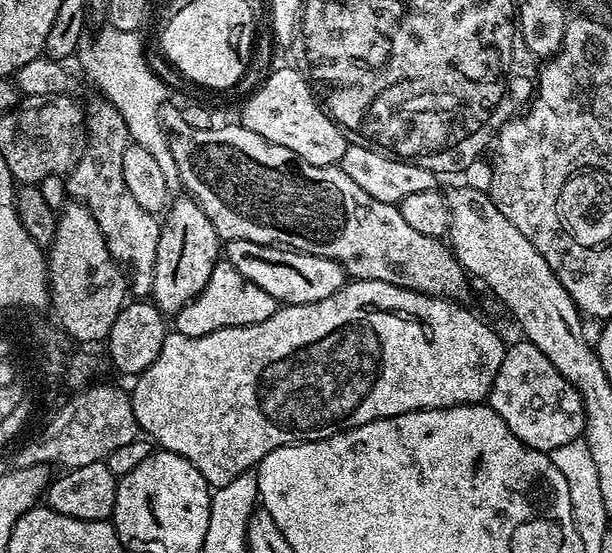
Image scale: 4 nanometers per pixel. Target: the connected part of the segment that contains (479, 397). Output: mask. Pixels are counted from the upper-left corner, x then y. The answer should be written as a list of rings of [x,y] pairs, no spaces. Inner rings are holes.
[[[350,279],[335,294],[331,294],[331,298],[323,298],[319,302],[311,302],[310,304],[287,304],[278,307],[275,314],[271,314],[271,318],[267,318],[267,322],[259,322],[255,326],[231,326],[223,330],[215,330],[211,334],[203,334],[199,338],[187,338],[183,334],[179,334],[176,330],[170,331],[163,342],[163,350],[159,350],[159,358],[155,358],[155,362],[151,362],[151,366],[147,366],[147,370],[143,370],[140,376],[132,381],[131,399],[133,402],[133,413],[135,414],[135,422],[138,429],[150,441],[158,440],[160,447],[166,452],[174,452],[183,458],[187,458],[187,462],[191,462],[203,474],[203,478],[214,489],[227,486],[227,482],[231,482],[235,478],[239,478],[239,474],[256,469],[262,458],[271,450],[275,450],[279,446],[287,446],[288,444],[302,444],[305,440],[322,440],[328,436],[335,435],[336,432],[345,432],[349,428],[358,428],[372,420],[382,420],[388,416],[398,416],[404,412],[414,412],[416,408],[450,408],[456,404],[480,404],[489,395],[489,388],[495,382],[495,374],[499,374],[499,366],[505,357],[506,341],[501,341],[501,336],[489,324],[484,324],[479,317],[473,312],[468,312],[461,305],[461,302],[454,302],[452,299],[443,296],[428,296],[422,292],[416,292],[410,288],[400,288],[391,282],[379,282],[378,280],[354,280]]]

